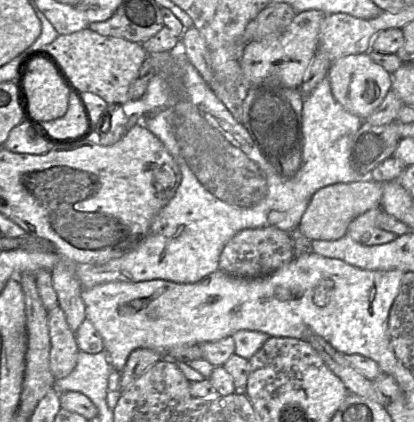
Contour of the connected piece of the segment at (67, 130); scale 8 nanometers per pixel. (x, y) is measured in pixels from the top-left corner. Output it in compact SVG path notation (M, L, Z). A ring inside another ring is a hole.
M69 94L68 109L61 118L41 122L49 134L57 138L73 137L81 134L86 128L86 118L80 101Z

